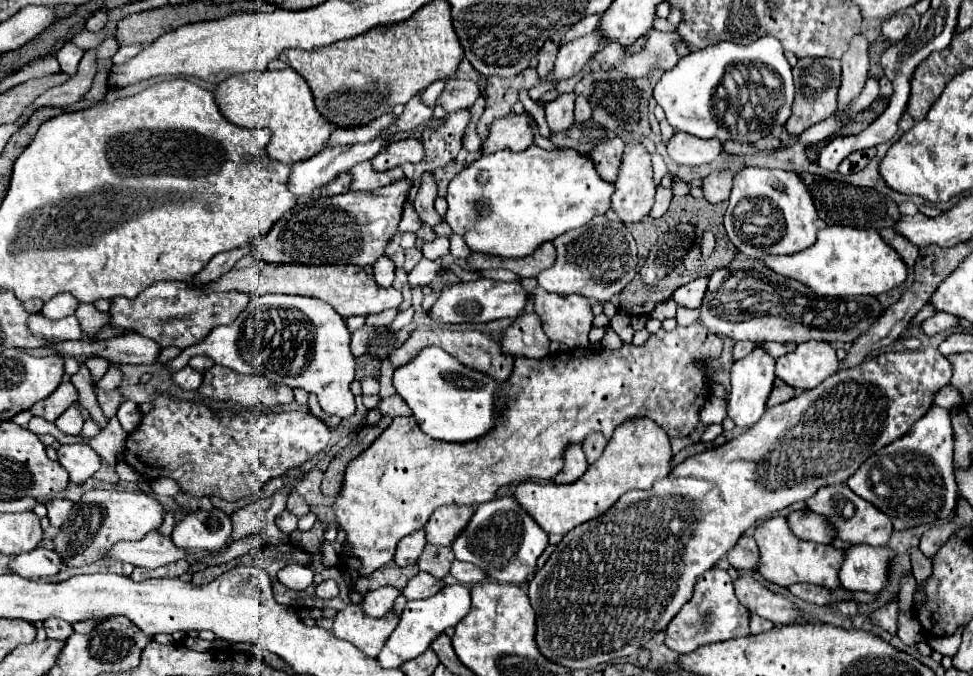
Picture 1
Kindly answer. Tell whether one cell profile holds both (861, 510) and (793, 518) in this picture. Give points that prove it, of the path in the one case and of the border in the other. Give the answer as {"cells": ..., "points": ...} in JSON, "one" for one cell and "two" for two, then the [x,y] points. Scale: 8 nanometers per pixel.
{"cells":"two","points":[[806,508],[810,509],[813,513],[823,515],[825,519],[828,519],[828,522],[834,527],[834,530],[836,531],[836,539]]}

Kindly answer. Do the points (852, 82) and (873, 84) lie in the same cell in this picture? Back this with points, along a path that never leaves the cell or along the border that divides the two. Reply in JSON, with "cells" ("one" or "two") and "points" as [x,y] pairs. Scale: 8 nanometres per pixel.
{"cells":"two","points":[[848,113],[852,102],[857,99],[860,92],[864,89],[868,76]]}

